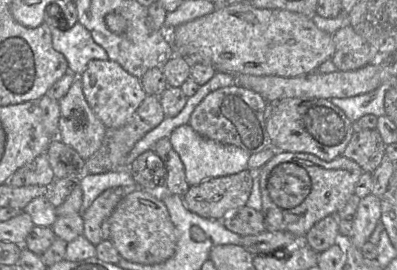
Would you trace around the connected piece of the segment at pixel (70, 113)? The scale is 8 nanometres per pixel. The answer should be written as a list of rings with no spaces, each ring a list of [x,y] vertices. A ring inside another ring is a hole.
[[[76,78],[67,94],[59,99],[59,105],[60,118],[56,137],[76,150],[84,160],[88,159],[100,148],[107,128],[88,105],[80,78]]]

